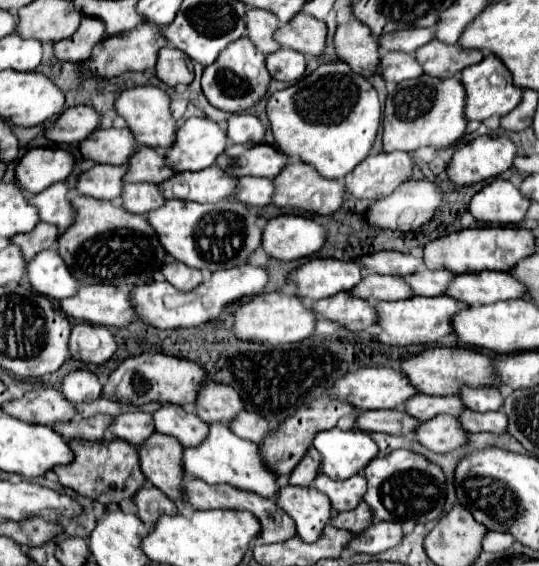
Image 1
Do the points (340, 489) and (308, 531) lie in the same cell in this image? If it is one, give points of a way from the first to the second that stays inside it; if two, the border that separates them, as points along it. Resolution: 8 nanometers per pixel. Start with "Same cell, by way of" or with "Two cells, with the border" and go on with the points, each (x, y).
Two cells, with the border (312, 485), (329, 498), (334, 513)

